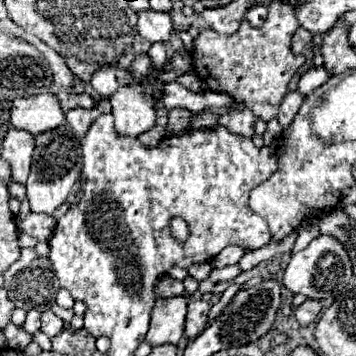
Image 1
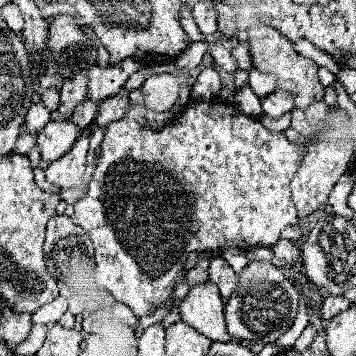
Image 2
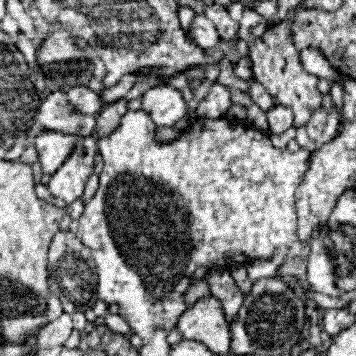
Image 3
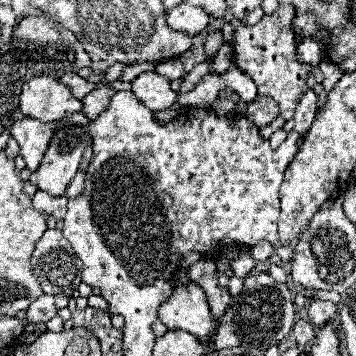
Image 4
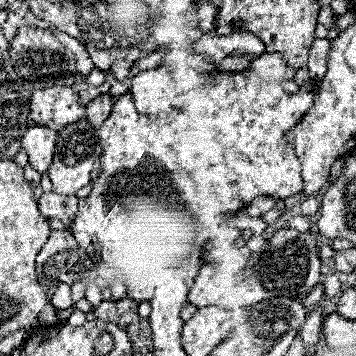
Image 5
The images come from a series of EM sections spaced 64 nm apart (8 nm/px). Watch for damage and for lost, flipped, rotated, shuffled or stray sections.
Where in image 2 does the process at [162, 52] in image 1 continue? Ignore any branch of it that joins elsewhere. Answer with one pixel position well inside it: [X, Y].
[160, 93]

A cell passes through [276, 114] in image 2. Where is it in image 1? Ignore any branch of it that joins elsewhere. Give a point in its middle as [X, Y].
[241, 122]

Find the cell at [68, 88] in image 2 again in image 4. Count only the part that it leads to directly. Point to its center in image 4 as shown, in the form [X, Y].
[80, 87]

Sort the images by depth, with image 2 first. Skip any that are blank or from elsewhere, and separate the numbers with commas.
2, 3, 4, 5, 1

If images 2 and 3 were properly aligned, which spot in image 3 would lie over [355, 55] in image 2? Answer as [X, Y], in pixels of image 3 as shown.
[355, 68]

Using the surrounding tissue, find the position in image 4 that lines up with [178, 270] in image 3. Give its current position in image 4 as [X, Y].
[161, 258]

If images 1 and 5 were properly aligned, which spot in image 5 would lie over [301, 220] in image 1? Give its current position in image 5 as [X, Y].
[330, 155]

